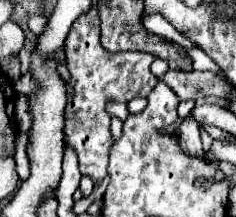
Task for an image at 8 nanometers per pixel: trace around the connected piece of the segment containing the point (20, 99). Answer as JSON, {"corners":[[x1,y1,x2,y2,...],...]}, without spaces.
{"corners":[[18,94,16,96,16,120,18,120,18,130,24,130,26,136,30,136,30,128,34,124,34,116,30,112,30,104,28,104,28,96]]}

